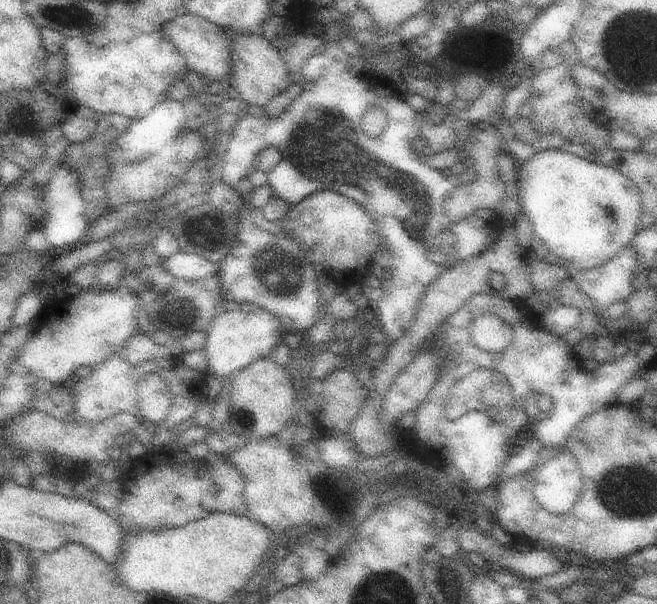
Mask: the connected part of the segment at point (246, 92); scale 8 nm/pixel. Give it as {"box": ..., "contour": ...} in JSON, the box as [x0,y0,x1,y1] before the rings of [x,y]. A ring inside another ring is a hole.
{"box":[223,30,291,108],"contour":[[[223,30],[223,36],[229,40],[229,64],[231,64],[231,86],[241,96],[241,100],[251,106],[263,108],[269,98],[281,94],[291,82],[287,68],[279,56],[279,50],[261,34],[239,34],[235,30]]]}

